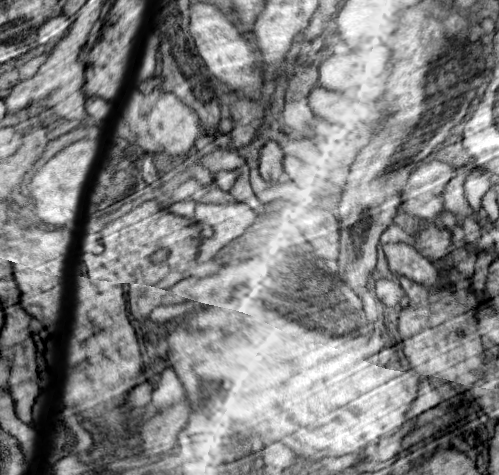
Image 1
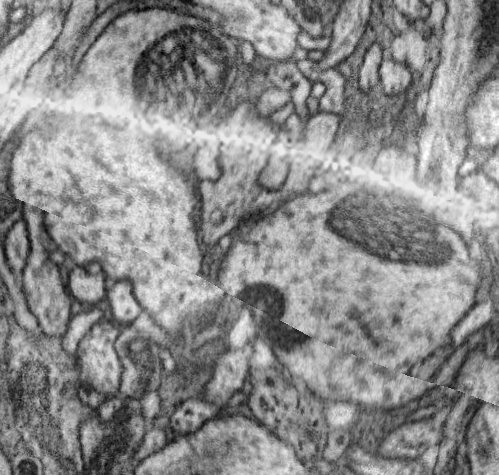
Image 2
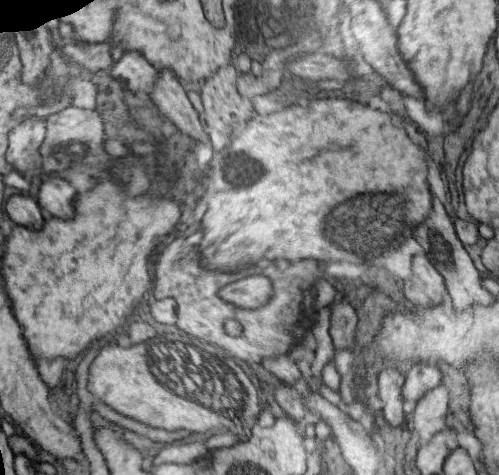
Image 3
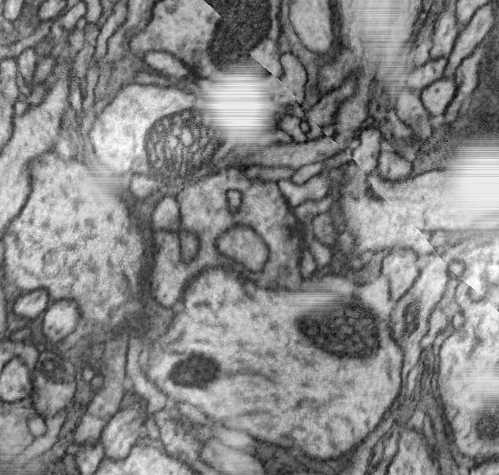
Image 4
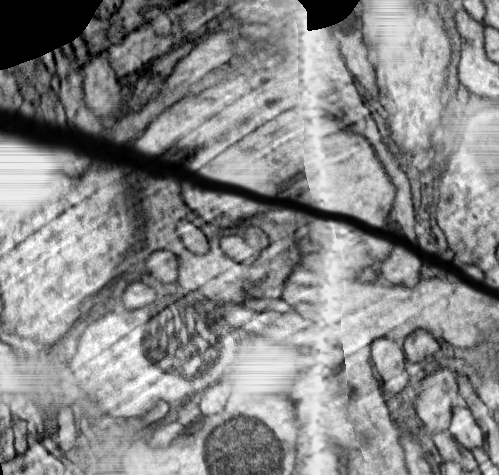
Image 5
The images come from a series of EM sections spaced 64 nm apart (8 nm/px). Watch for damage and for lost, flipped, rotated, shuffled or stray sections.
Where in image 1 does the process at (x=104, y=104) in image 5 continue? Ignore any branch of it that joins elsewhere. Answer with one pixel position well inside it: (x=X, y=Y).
(x=159, y=434)

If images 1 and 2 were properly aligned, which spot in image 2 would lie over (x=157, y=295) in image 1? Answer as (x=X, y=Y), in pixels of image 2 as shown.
(x=233, y=219)

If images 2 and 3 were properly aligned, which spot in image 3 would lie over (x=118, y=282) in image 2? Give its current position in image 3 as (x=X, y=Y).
(x=54, y=211)

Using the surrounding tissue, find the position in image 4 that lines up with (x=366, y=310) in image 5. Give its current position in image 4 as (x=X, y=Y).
(x=366, y=231)

